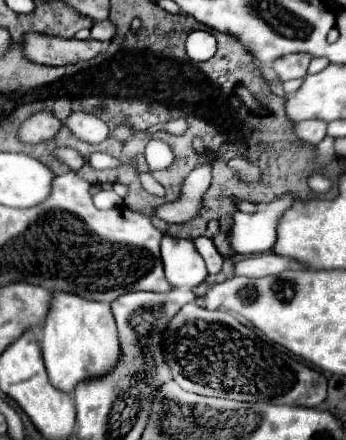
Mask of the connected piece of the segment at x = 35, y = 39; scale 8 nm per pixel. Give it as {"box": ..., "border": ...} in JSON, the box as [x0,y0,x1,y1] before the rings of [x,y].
{"box":[23,33,105,65],"border":[[[27,33],[23,51],[27,59],[41,63],[41,65],[71,65],[79,61],[89,61],[105,49],[101,41],[87,39],[61,39],[61,37],[47,37],[39,33]]]}

